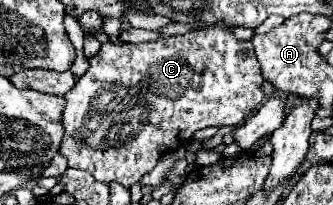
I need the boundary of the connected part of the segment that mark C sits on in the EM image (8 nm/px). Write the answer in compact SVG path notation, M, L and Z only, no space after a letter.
M207 26L203 30L197 32L187 32L183 36L169 36L169 38L159 38L157 42L145 42L145 44L113 44L107 42L101 46L99 54L89 58L89 70L77 80L77 84L65 94L65 110L63 110L63 128L65 128L65 136L59 148L59 154L67 158L69 168L79 168L89 172L95 180L103 182L103 184L111 184L117 182L125 188L131 188L133 184L137 184L141 180L141 176L149 170L155 168L157 160L175 150L183 140L191 140L191 136L197 130L209 128L209 126L239 126L243 124L251 114L255 114L255 110L261 106L263 102L263 92L261 92L261 84L263 84L263 76L259 70L259 62L255 62L255 52L251 50L251 42L245 40L237 40L231 30L221 28L221 26Z

